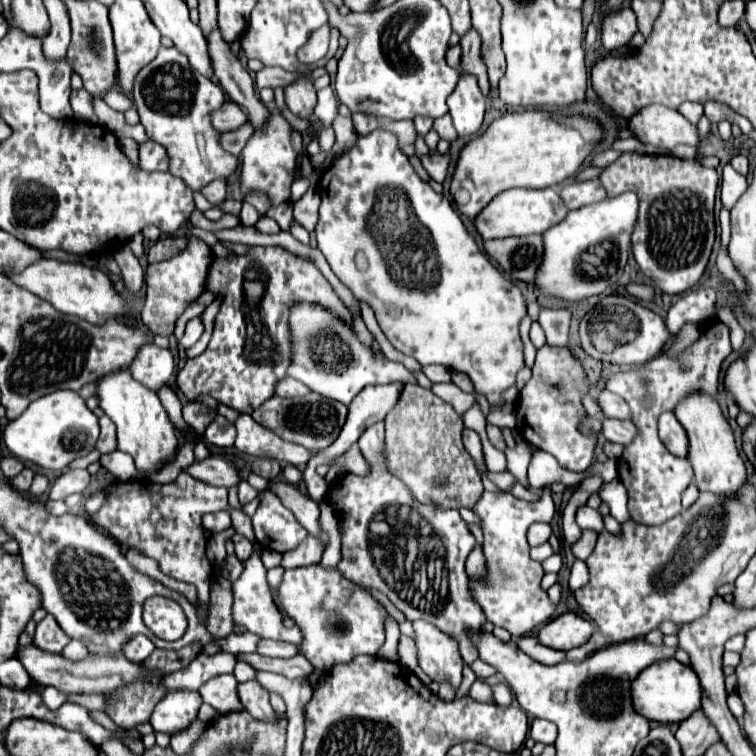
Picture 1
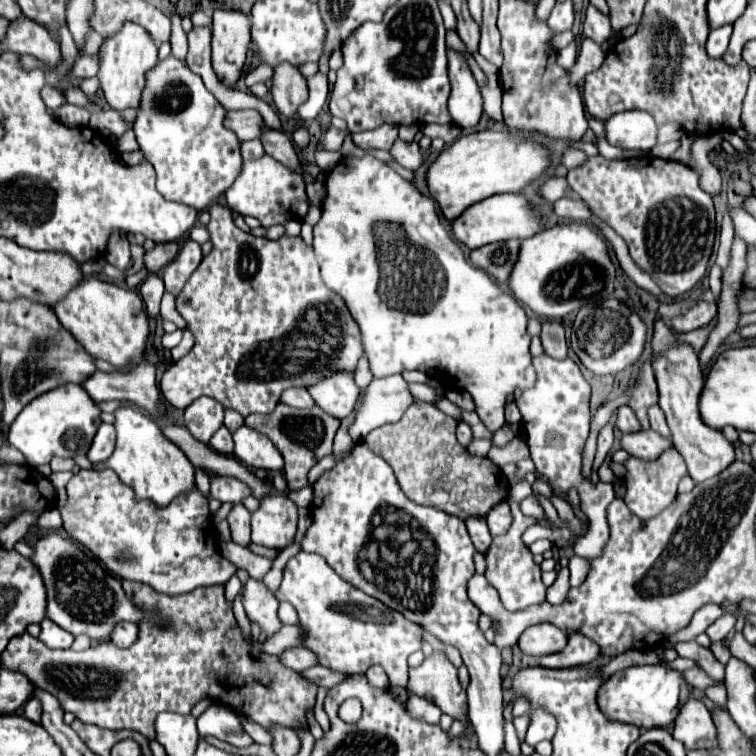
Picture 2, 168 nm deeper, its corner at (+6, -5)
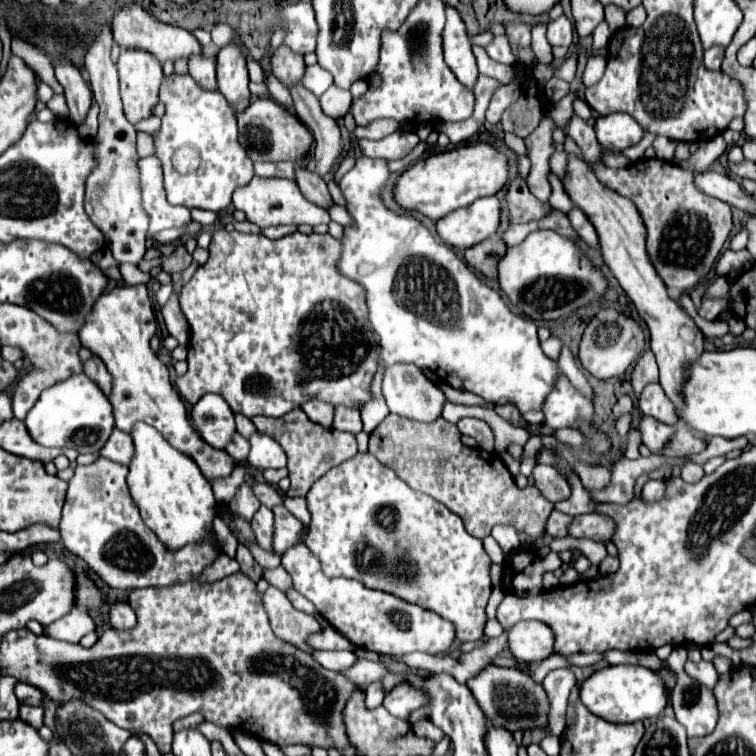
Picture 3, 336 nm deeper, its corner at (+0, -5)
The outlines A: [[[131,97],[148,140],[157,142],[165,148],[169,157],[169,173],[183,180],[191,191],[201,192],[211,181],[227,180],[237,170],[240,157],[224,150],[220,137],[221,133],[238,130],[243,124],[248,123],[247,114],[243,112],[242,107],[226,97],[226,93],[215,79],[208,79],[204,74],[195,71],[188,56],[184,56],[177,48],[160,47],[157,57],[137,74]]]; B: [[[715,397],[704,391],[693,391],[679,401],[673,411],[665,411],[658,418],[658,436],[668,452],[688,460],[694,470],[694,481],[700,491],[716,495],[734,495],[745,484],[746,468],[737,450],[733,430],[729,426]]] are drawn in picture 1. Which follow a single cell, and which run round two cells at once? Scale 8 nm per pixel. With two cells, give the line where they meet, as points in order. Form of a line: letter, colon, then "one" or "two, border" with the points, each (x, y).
A: two, border (227, 98), (210, 116), (211, 124), (222, 132)
B: two, border (673, 411), (672, 413), (686, 433), (686, 458)

